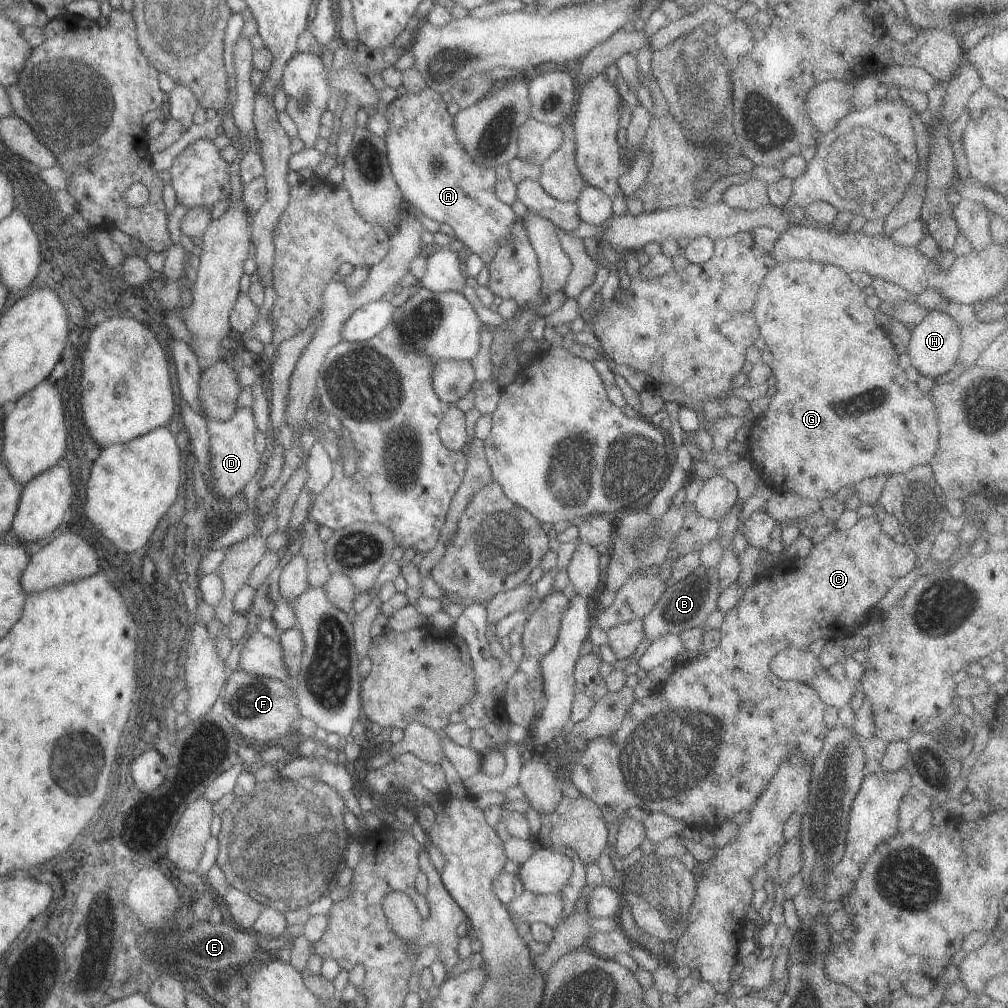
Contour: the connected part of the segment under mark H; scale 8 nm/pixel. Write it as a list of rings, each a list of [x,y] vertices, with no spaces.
[[[931,310],[927,316],[916,324],[910,331],[910,338],[906,353],[910,358],[910,365],[920,376],[933,380],[941,379],[956,363],[960,341],[957,322],[941,310]]]

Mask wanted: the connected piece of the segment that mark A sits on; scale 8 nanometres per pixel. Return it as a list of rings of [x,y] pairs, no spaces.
[[[423,87],[417,94],[404,93],[398,96],[389,103],[389,106],[385,108],[382,115],[387,119],[387,130],[382,136],[384,140],[385,150],[387,152],[386,159],[388,160],[388,165],[390,168],[390,173],[392,174],[393,180],[400,190],[402,195],[402,200],[405,204],[414,206],[424,217],[429,220],[435,221],[438,224],[445,223],[447,226],[451,227],[451,230],[457,236],[457,239],[461,242],[463,247],[469,248],[470,252],[477,254],[480,260],[486,265],[491,257],[497,252],[497,249],[510,237],[510,226],[516,220],[516,216],[513,214],[513,210],[509,205],[503,204],[494,195],[494,184],[496,183],[496,178],[494,177],[494,169],[483,168],[477,166],[474,161],[470,159],[470,156],[462,149],[462,146],[457,142],[453,132],[452,115],[447,113],[445,109],[445,103],[441,99],[441,94],[435,92],[429,87]]]

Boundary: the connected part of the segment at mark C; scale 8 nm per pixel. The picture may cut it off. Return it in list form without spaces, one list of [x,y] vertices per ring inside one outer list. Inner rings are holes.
[[[874,515],[857,519],[857,522],[855,522],[851,528],[843,530],[833,529],[829,535],[820,539],[820,541],[816,542],[813,540],[811,550],[806,557],[780,557],[771,568],[765,569],[763,574],[760,575],[755,582],[748,585],[745,592],[742,594],[740,601],[731,610],[728,610],[723,614],[721,625],[717,629],[720,632],[720,639],[717,646],[704,650],[703,654],[700,654],[697,657],[675,664],[673,672],[671,672],[669,678],[666,680],[667,686],[663,684],[663,692],[665,692],[665,694],[660,693],[659,698],[663,698],[663,695],[665,695],[665,702],[667,702],[671,708],[675,708],[675,710],[691,710],[689,716],[685,716],[685,720],[681,722],[681,728],[677,728],[677,722],[679,722],[679,720],[675,718],[675,714],[669,712],[673,718],[667,716],[667,714],[665,714],[665,716],[655,716],[655,722],[653,722],[653,720],[645,722],[645,726],[641,726],[641,732],[635,734],[635,732],[633,732],[633,730],[635,730],[635,718],[633,718],[635,714],[633,714],[633,703],[631,703],[631,706],[627,709],[625,716],[622,718],[619,728],[609,738],[597,737],[591,741],[585,742],[585,744],[581,746],[581,751],[577,754],[571,764],[569,764],[570,770],[566,776],[580,792],[581,796],[592,800],[599,807],[602,819],[605,822],[613,822],[613,820],[623,817],[625,810],[637,806],[637,809],[645,810],[650,813],[661,812],[667,814],[667,816],[671,816],[671,818],[675,818],[675,820],[683,821],[702,820],[703,822],[707,822],[707,820],[709,820],[709,822],[711,822],[711,820],[713,820],[713,814],[715,814],[715,824],[719,825],[723,821],[729,821],[731,816],[738,812],[748,812],[753,806],[753,803],[757,800],[757,797],[762,793],[762,790],[767,786],[767,783],[771,780],[771,777],[774,776],[779,763],[786,759],[789,753],[798,753],[804,761],[811,764],[813,758],[815,758],[820,751],[823,737],[828,731],[823,722],[823,711],[826,709],[826,704],[819,700],[816,692],[807,684],[793,684],[793,682],[791,682],[791,686],[789,686],[791,690],[787,690],[787,688],[785,688],[785,690],[783,690],[783,688],[775,688],[777,678],[771,676],[771,672],[769,672],[769,660],[784,648],[801,648],[801,650],[805,650],[807,649],[807,646],[809,646],[813,640],[817,640],[817,638],[823,638],[825,641],[830,641],[834,638],[833,634],[835,634],[835,630],[845,630],[847,634],[851,634],[851,632],[856,630],[860,625],[859,623],[865,620],[868,614],[877,610],[879,599],[883,597],[893,582],[908,571],[915,569],[918,563],[916,554],[912,552],[909,545],[905,543],[895,544],[890,536],[883,534],[883,531],[879,526],[879,521]],[[631,732],[633,732],[633,738],[631,738],[631,740],[635,740],[635,736],[639,736],[639,744],[633,742],[633,748],[635,748],[635,746],[641,748],[641,744],[643,744],[643,748],[645,748],[647,754],[643,754],[641,750],[635,750],[635,752],[637,752],[635,756],[637,756],[637,758],[641,756],[641,760],[637,760],[639,764],[633,762],[633,764],[627,764],[627,766],[625,766],[625,764],[619,764],[619,754],[621,754],[621,748],[623,748],[625,738],[627,738]],[[661,736],[667,736],[667,740],[665,740],[665,744],[663,744],[663,748],[661,748],[661,750],[665,750],[665,754],[661,754],[661,750],[659,750],[659,746],[657,746],[657,744],[659,744],[657,740],[661,740]],[[645,764],[649,766],[649,768],[647,768],[649,772],[655,770],[655,772],[653,772],[653,774],[655,774],[655,784],[659,786],[655,787],[655,802],[645,802],[645,800],[637,798],[633,792],[629,792],[629,790],[623,786],[623,776],[621,776],[619,767],[637,768],[637,766],[645,766]]]

